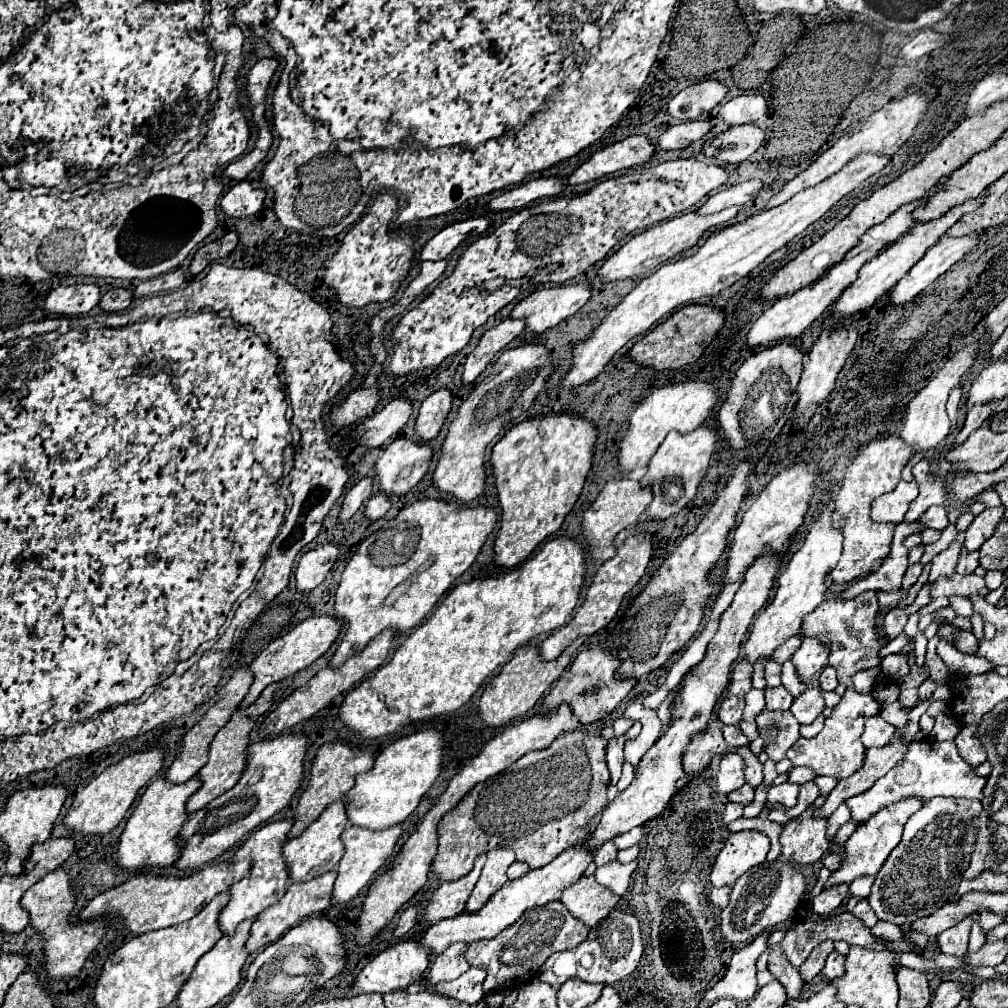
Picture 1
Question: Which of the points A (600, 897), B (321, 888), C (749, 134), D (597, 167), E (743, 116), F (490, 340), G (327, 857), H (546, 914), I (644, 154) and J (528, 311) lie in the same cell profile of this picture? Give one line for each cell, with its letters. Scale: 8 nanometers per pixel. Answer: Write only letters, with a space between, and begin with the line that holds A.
A
B
C
D I
E
F
G
H
J

